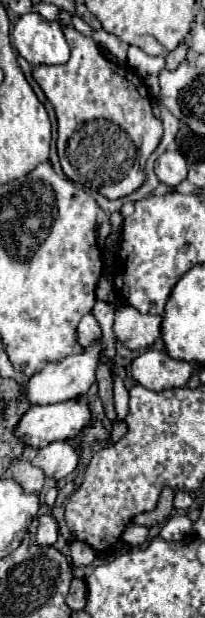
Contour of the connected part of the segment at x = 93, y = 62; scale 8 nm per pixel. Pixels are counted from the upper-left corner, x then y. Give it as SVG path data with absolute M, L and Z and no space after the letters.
M73 27L65 29L65 37L71 47L71 59L63 65L37 65L33 69L33 79L39 83L39 87L45 91L47 99L55 107L59 125L57 149L61 167L69 179L83 183L93 191L99 191L107 199L125 197L141 187L145 181L145 161L157 149L163 135L161 121L153 117L149 89L135 71L131 71L129 67L113 65L91 37L81 35Z

